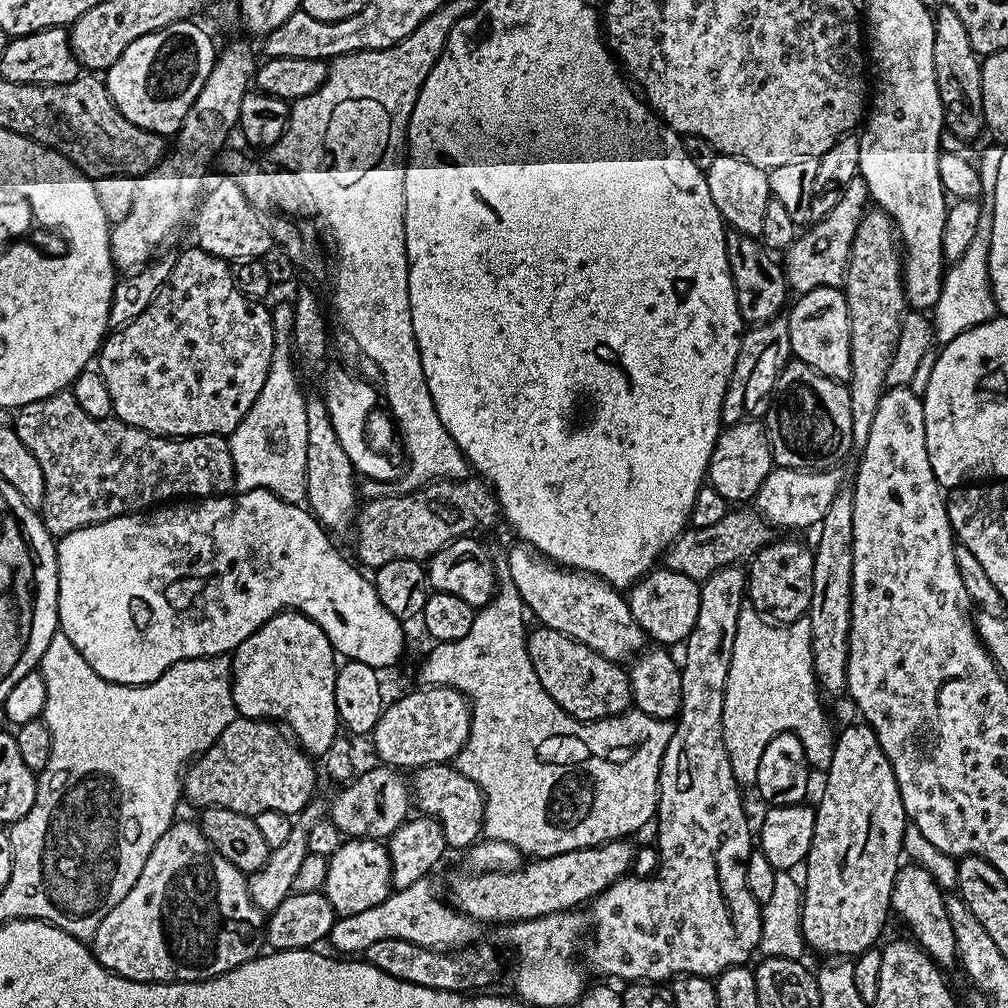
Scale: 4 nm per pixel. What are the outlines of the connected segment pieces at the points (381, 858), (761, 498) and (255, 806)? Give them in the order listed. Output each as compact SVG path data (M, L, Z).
M345 839L329 859L322 891L334 906L337 917L358 914L361 910L370 910L370 906L378 906L393 891L392 863L387 847L378 840Z
M773 467L772 473L762 482L754 497L755 511L759 512L773 529L812 528L821 523L830 510L830 504L842 483L836 470L801 470L799 468Z
M238 718L234 722L230 722L230 726L226 726L226 730L222 730L222 734L218 734L218 738L213 742L209 748L201 752L195 760L187 765L186 771L182 776L182 796L185 801L188 800L192 804L197 804L197 809L203 810L206 808L225 808L226 810L234 810L238 814L246 814L255 818L258 814L262 814L266 810L274 810L281 812L290 817L295 817L300 813L305 806L311 804L314 799L312 791L316 788L316 772L318 776L318 768L314 765L313 757L309 756L295 739L279 723L270 720L249 720L247 718Z

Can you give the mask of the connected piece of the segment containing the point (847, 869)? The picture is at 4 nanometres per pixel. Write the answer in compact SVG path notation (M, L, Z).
M857 722L839 729L836 749L825 776L828 777L824 780L824 793L820 804L815 805L814 842L802 868L802 934L805 945L811 951L813 948L828 956L824 958L855 958L877 943L890 917L892 888L902 864L906 817L894 770L886 754L882 754L882 746L878 746L878 738L869 724Z

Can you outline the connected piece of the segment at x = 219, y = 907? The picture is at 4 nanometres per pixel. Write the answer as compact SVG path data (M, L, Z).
M180 818L168 827L166 834L162 834L162 838L158 838L154 850L150 850L150 858L146 858L146 866L142 866L142 874L138 874L138 882L134 882L130 894L126 894L126 898L122 898L122 902L118 902L118 906L114 906L114 910L110 910L106 918L102 918L102 926L98 926L98 930L93 934L90 947L97 962L115 976L137 980L139 984L175 984L177 982L193 984L196 980L212 980L216 976L242 966L248 960L255 960L261 955L262 941L265 936L266 916L250 898L245 873L239 872L230 861L222 858L222 854L216 852L216 847L204 837L204 831L200 828L199 823L192 821L191 824L190 821Z

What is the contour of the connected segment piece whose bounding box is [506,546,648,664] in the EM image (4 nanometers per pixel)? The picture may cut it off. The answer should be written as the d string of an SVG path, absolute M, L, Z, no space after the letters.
M519 547L506 552L510 578L514 586L518 586L527 611L533 613L543 627L558 630L619 664L631 661L645 649L647 636L635 622L627 599L608 581L590 572L565 570L534 554L531 547Z

